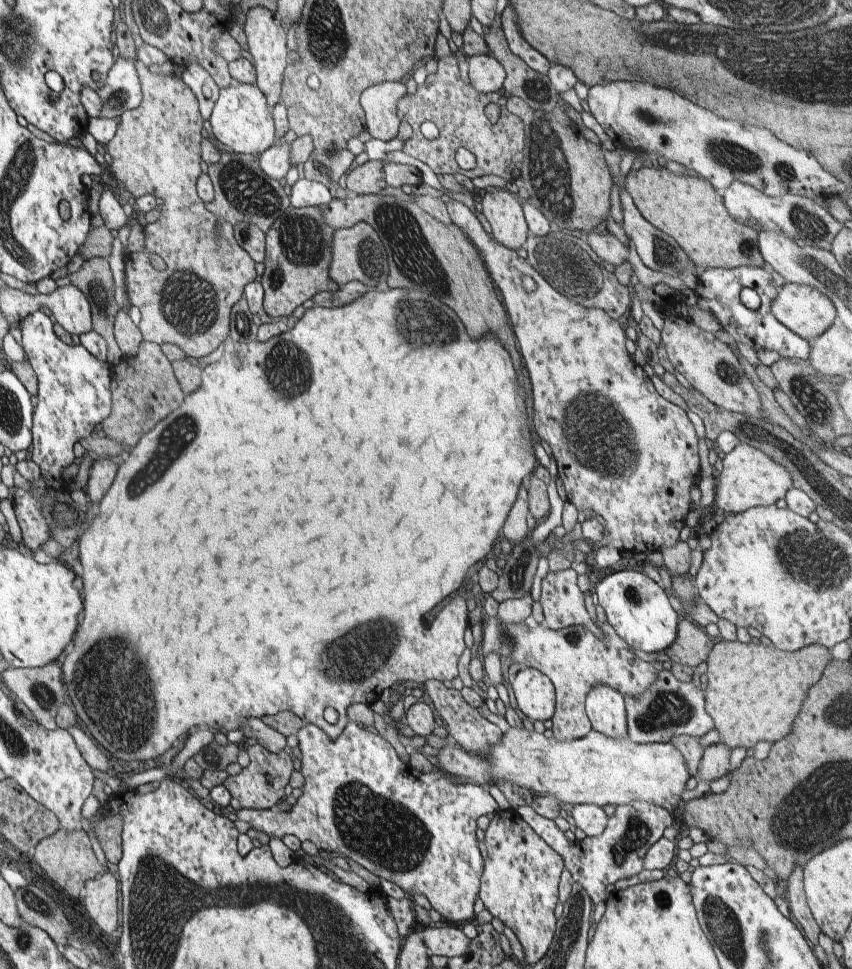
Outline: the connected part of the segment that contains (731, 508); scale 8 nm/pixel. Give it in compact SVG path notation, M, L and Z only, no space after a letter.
M741 442L724 456L714 503L726 515L736 514L752 507L775 505L778 500L785 498L790 488L793 488L792 476L784 466L778 466L773 458L759 448Z

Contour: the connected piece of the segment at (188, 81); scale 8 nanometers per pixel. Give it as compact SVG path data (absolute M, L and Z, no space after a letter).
M192 62L182 70L182 80L196 96L203 121L212 116L214 104L219 97L220 88L214 79L196 62Z

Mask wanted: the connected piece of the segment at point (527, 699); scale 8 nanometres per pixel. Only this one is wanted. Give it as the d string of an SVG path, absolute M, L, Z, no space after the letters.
M529 667L520 670L511 684L520 711L532 722L551 720L556 707L552 682L538 670Z

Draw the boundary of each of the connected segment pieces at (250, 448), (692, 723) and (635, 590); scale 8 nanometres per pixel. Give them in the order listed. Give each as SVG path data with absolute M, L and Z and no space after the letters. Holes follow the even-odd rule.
M370 288L370 290L359 299L341 307L312 307L306 309L302 318L294 321L291 329L279 336L270 338L266 343L260 343L259 341L240 343L235 342L232 338L226 338L221 358L201 370L200 387L192 394L186 395L183 404L179 408L176 408L164 420L158 422L148 434L144 434L140 438L138 446L132 452L130 452L130 448L128 449L130 458L119 466L114 482L108 488L108 492L104 494L104 498L98 502L99 515L90 520L92 524L90 526L87 525L84 534L79 538L80 542L78 542L80 548L78 557L83 568L83 574L79 578L84 588L84 614L81 615L80 630L76 630L74 650L64 660L63 674L68 696L70 696L70 706L82 728L100 746L103 746L112 757L128 763L157 760L172 747L174 741L180 738L180 736L188 734L190 728L194 728L194 726L202 727L206 725L212 732L219 732L220 730L234 731L242 727L248 718L262 719L264 716L275 716L283 711L296 714L305 725L314 724L321 730L324 730L330 739L336 739L342 734L346 724L349 722L348 708L350 706L356 703L376 706L374 702L380 699L380 694L386 688L392 689L395 685L403 684L404 682L412 681L422 684L426 680L437 679L443 683L444 680L451 681L453 678L458 677L458 660L460 660L460 656L462 656L462 652L466 648L464 644L464 630L469 627L469 611L466 607L466 600L459 596L458 598L452 598L452 602L448 602L430 623L426 620L424 614L428 614L436 604L440 604L444 598L448 598L452 592L456 592L462 586L468 570L476 562L484 562L484 558L489 556L492 546L495 545L494 540L498 538L498 534L500 534L500 530L502 530L505 520L508 518L510 509L517 501L522 481L526 477L532 478L534 476L534 468L539 463L534 455L536 438L532 428L531 408L525 396L521 393L521 384L519 383L512 357L494 333L484 335L479 339L470 338L468 333L466 334L464 326L460 324L458 316L448 308L448 305L445 305L439 298L434 298L428 292L412 290L408 294L408 290L386 290L386 292L384 290L374 290L374 288ZM124 640L130 644L130 648L136 648L140 652L144 664L148 666L146 670L142 668L142 662L136 658L134 650L130 650ZM328 707L334 708L340 716L336 724L328 724L324 719L324 711Z
M662 670L656 678L656 682L652 682L652 686L648 686L648 690L644 690L642 694L638 694L636 698L632 696L624 696L624 704L626 710L626 722L628 730L628 739L640 744L649 743L668 743L673 742L676 736L701 737L714 729L714 722L708 716L705 710L704 686L700 688L690 682L680 682L674 678L671 670Z
M619 570L604 576L594 590L607 614L607 621L632 648L657 653L665 651L674 642L682 615L665 592L664 584L658 585L646 573Z

